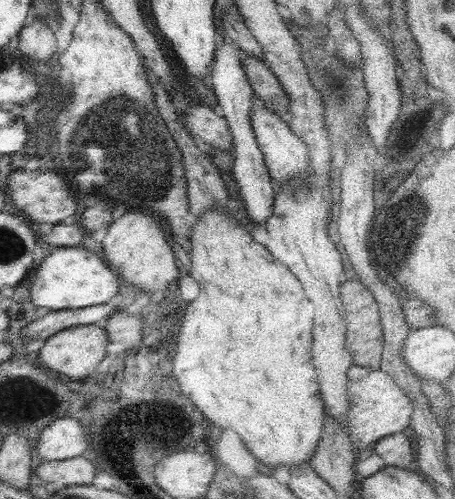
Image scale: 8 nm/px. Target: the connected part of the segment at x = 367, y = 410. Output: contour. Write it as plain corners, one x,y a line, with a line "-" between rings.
351,366
346,372
349,403
348,420
344,423
347,434
353,434
359,445
356,451
364,449
387,435
401,433
409,425
413,405
400,386
385,371
366,370

